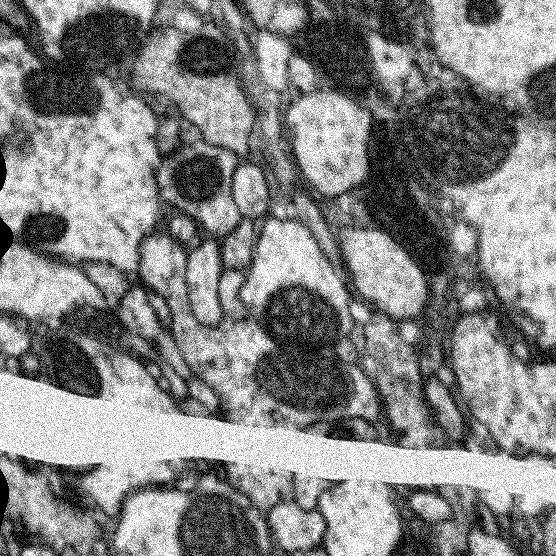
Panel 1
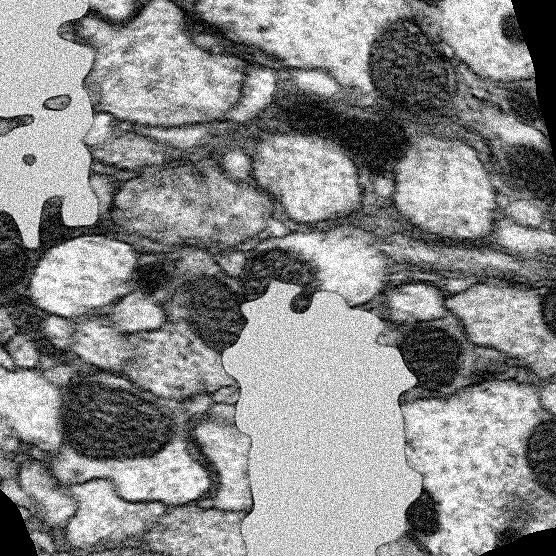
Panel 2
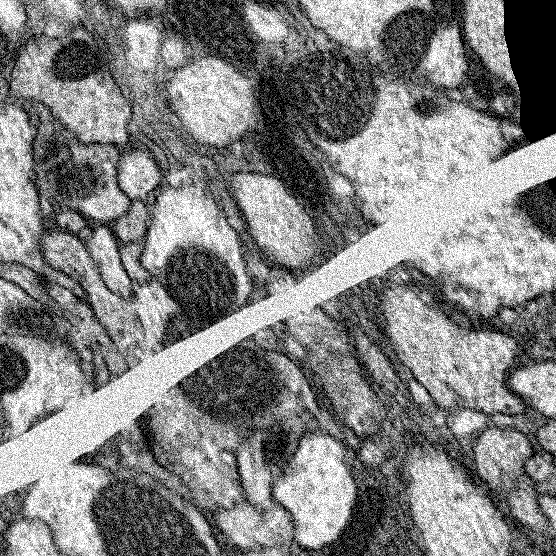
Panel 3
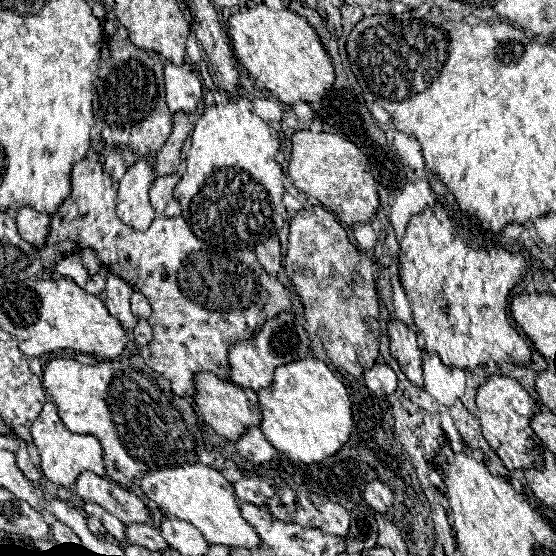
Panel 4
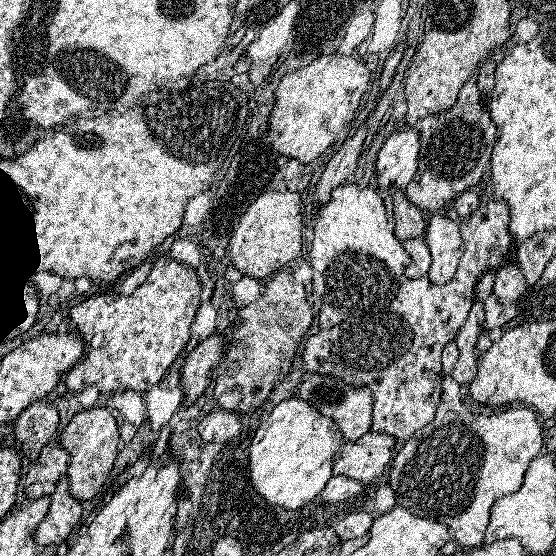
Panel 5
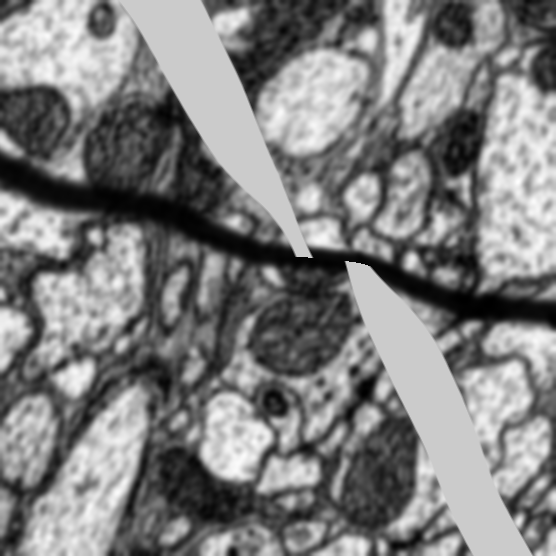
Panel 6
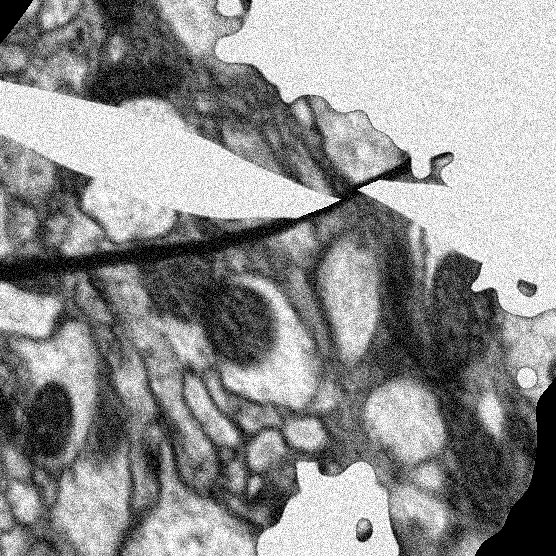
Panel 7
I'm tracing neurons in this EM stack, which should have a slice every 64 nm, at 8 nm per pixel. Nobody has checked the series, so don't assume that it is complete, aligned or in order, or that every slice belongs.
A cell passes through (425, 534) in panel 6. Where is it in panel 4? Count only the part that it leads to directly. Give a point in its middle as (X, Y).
(64, 452)

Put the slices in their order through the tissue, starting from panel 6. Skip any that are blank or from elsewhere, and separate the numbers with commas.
6, 7, 3, 1, 5, 2, 4

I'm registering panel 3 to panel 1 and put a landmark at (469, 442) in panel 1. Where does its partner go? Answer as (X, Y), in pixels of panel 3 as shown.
(410, 407)

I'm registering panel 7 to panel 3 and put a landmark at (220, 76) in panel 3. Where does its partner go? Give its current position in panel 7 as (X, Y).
(431, 421)

